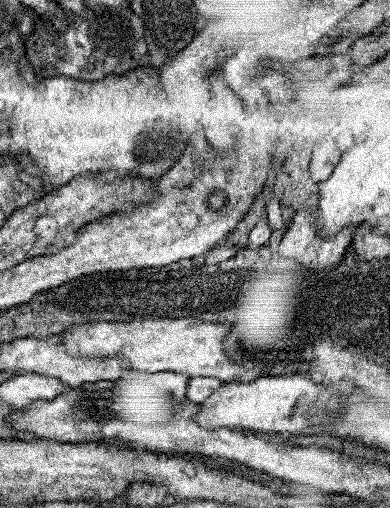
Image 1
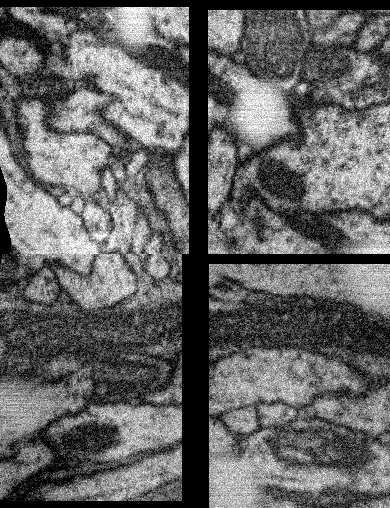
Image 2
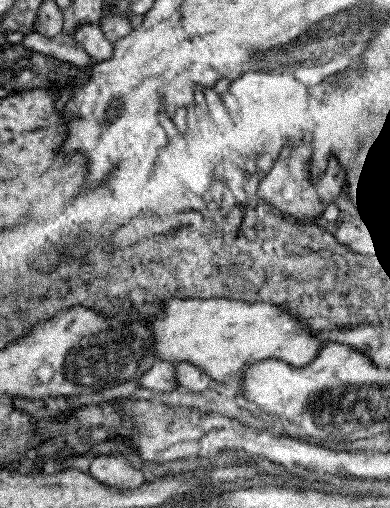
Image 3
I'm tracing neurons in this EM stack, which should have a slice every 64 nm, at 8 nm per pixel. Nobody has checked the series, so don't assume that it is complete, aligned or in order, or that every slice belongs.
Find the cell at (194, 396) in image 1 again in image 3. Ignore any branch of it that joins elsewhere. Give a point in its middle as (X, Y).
(187, 377)

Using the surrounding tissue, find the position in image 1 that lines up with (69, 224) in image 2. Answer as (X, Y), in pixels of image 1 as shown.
(354, 157)

